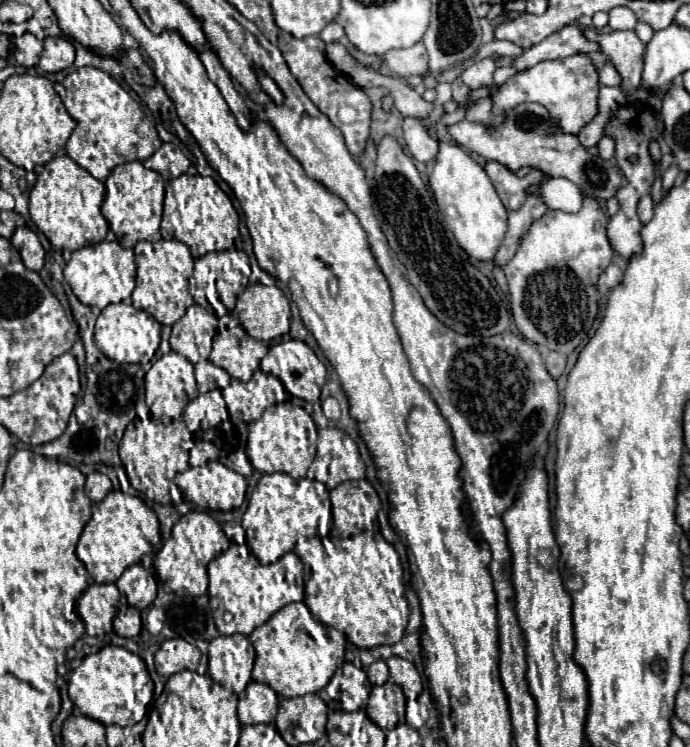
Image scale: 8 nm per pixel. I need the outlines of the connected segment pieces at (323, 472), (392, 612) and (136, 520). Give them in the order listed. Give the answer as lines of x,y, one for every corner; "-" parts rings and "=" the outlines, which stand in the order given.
327,427
318,432
316,456
306,476
333,489
343,481
363,479
365,463
355,441
345,431
=
365,531
353,537
345,537
345,539
326,536
322,538
322,541
316,535
301,545
296,543
294,552
308,567
306,569
310,570
310,573
304,574
305,605
313,609
313,617
317,617
317,621
339,629
341,633
347,635
347,639
351,639
353,645
361,649
369,649
377,645
393,645
401,641
403,631
407,627
407,617
409,617
403,579
404,571
397,551
393,549
393,545
389,545
381,537
381,533
=
111,491
103,501
93,503
93,517
77,543
77,557
87,569
88,580
93,579
88,584
115,583
127,567
139,563
145,553
151,553
155,543
161,545
159,527
155,533
155,517
155,511
145,501
123,491

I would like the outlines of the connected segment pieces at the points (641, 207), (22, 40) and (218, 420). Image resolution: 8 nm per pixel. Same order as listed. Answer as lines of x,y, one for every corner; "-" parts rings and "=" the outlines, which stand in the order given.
651,195
641,197
641,201
637,205
637,215
639,215
641,223
647,223
653,217
653,201
651,201
=
25,33
15,39
15,61
23,67
35,67
43,51
43,41
39,41
35,35
=
220,389
199,395
183,412
183,420
191,433
217,427
228,419
227,406

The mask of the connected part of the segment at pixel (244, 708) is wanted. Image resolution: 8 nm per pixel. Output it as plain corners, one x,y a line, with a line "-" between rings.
251,681
247,689
239,695
237,715
241,725
257,725
257,723
271,723
277,715
279,697
277,693
265,685

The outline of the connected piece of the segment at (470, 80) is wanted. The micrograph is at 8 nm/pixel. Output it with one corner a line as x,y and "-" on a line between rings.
483,59
479,63
473,63
471,67
467,67
461,73
461,79
467,87
475,89
481,85
493,85
493,71
495,71
495,63
491,59

